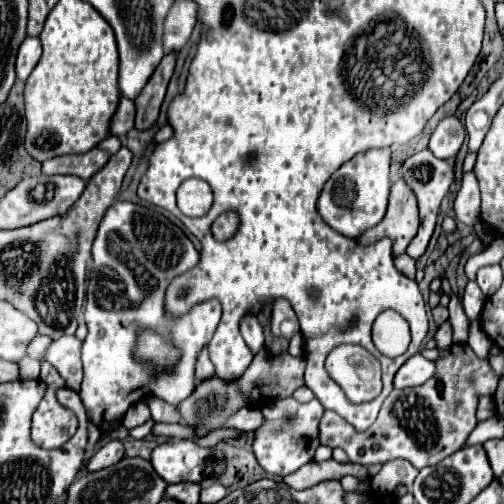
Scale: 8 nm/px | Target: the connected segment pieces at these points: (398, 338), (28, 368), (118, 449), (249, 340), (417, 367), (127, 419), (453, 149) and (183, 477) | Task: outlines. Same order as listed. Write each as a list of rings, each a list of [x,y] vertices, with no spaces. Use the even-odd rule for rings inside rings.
[[[386,310],[382,312],[372,328],[372,338],[376,348],[386,356],[398,356],[406,352],[410,344],[410,328],[408,322],[396,312]]]
[[[24,358],[20,364],[20,376],[22,380],[36,380],[40,376],[40,362],[32,358]]]
[[[110,438],[108,442],[104,442],[88,460],[88,470],[102,470],[108,468],[112,464],[116,464],[120,458],[124,456],[124,444],[118,438]]]
[[[246,314],[240,322],[240,332],[244,342],[250,346],[250,350],[256,354],[264,346],[264,334],[258,318],[254,314]]]
[[[414,354],[396,372],[394,388],[408,388],[408,386],[424,384],[428,378],[432,378],[432,374],[434,374],[434,362],[426,360],[420,354]]]
[[[136,402],[134,406],[130,406],[128,408],[128,412],[126,412],[126,416],[124,416],[124,428],[134,428],[134,426],[140,426],[140,424],[144,424],[144,422],[148,422],[150,420],[150,412],[148,412],[148,408],[142,404],[142,402]]]
[[[448,116],[436,126],[434,134],[430,136],[428,148],[436,158],[452,160],[458,154],[464,138],[466,138],[466,128],[462,126],[462,122],[456,116]]]
[[[192,438],[168,440],[152,450],[152,466],[168,484],[202,482],[210,450],[200,448]]]

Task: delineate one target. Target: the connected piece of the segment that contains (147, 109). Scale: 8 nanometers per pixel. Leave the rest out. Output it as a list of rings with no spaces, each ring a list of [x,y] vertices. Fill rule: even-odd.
[[[178,52],[166,54],[162,58],[162,62],[158,64],[156,72],[152,74],[152,78],[148,80],[142,94],[136,98],[136,128],[148,130],[158,120],[160,108],[162,108],[162,102],[164,102],[164,96],[166,96],[168,82],[174,74],[176,58],[178,58]]]

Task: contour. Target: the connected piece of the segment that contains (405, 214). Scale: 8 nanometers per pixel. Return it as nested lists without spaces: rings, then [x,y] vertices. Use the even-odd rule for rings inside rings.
[[[398,180],[392,186],[390,192],[390,204],[388,204],[388,212],[384,216],[384,220],[374,226],[372,230],[366,230],[358,242],[362,244],[372,244],[384,236],[392,238],[394,244],[394,254],[402,254],[406,250],[406,246],[410,244],[410,240],[416,236],[418,230],[418,206],[416,206],[416,196],[414,192],[402,182]]]

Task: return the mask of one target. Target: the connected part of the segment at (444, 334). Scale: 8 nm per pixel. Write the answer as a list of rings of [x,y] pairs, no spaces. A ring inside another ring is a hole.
[[[446,320],[440,328],[438,328],[438,332],[436,332],[436,342],[438,342],[438,348],[448,348],[450,344],[452,344],[452,324],[450,324],[450,320]]]

